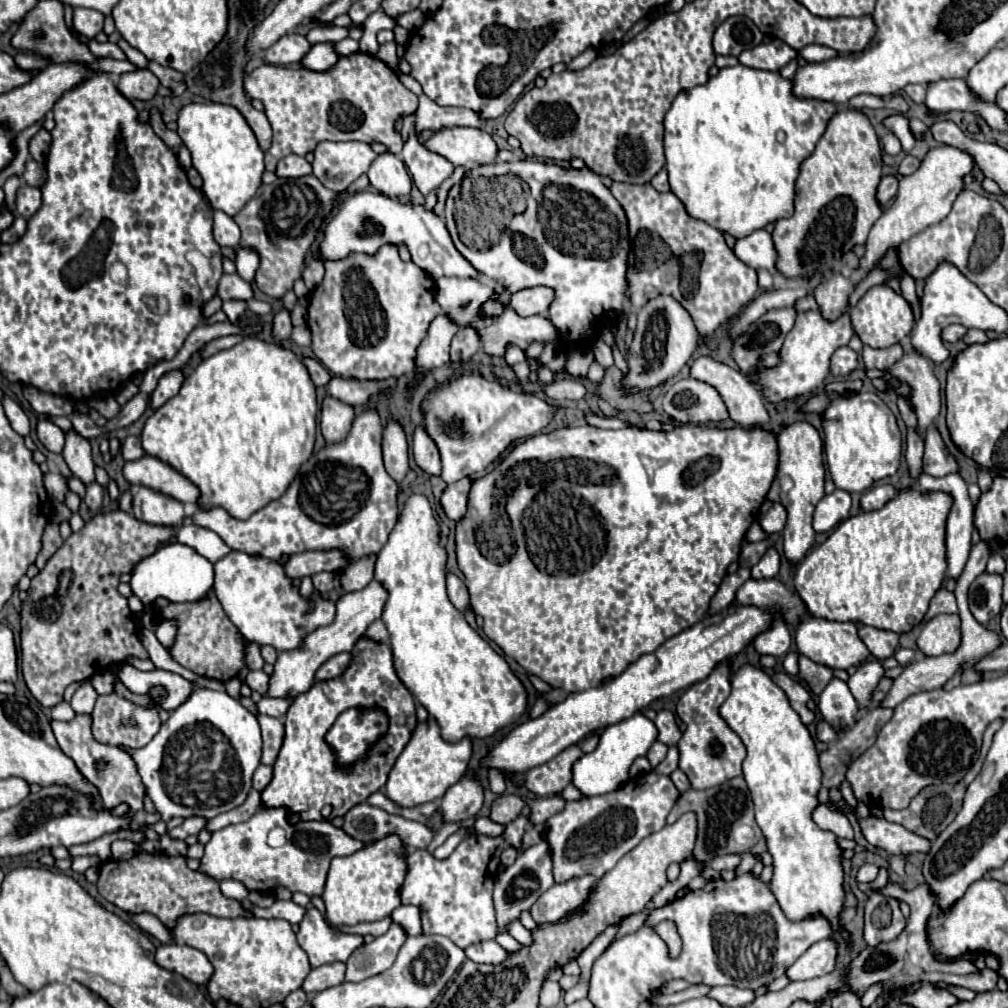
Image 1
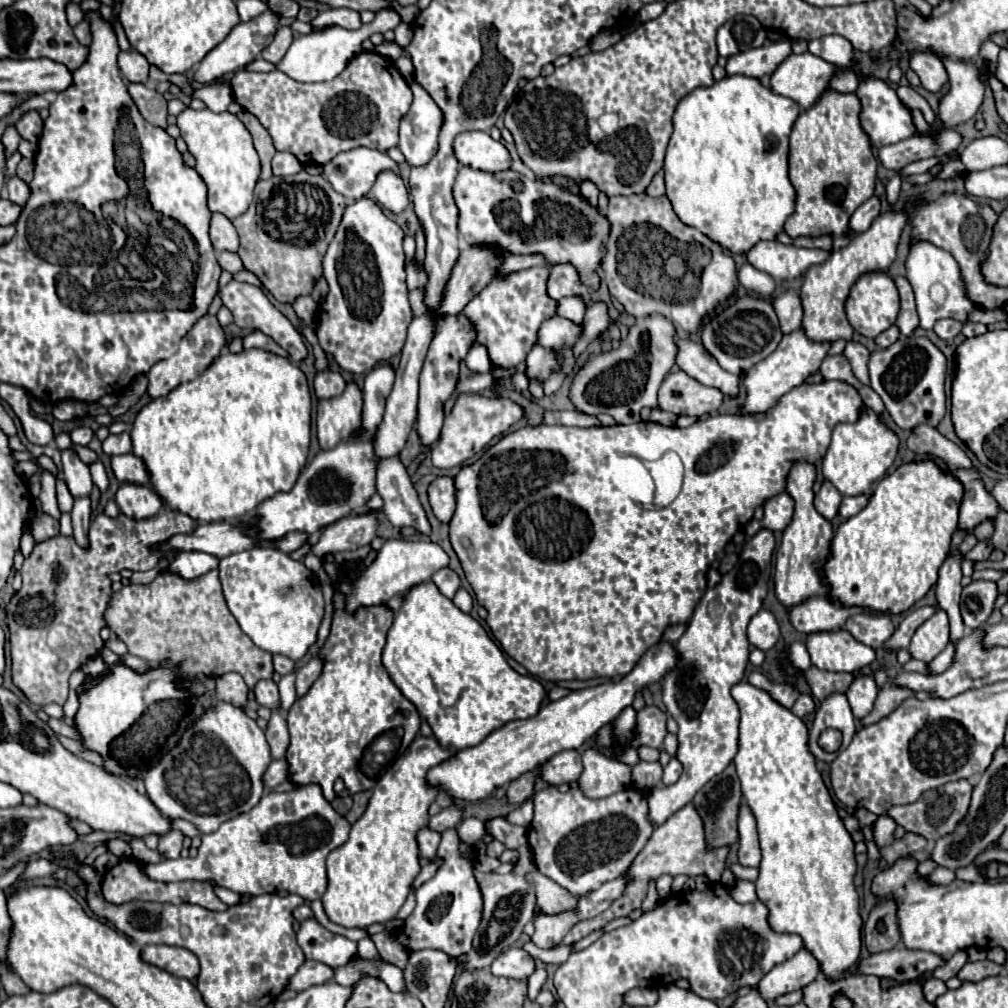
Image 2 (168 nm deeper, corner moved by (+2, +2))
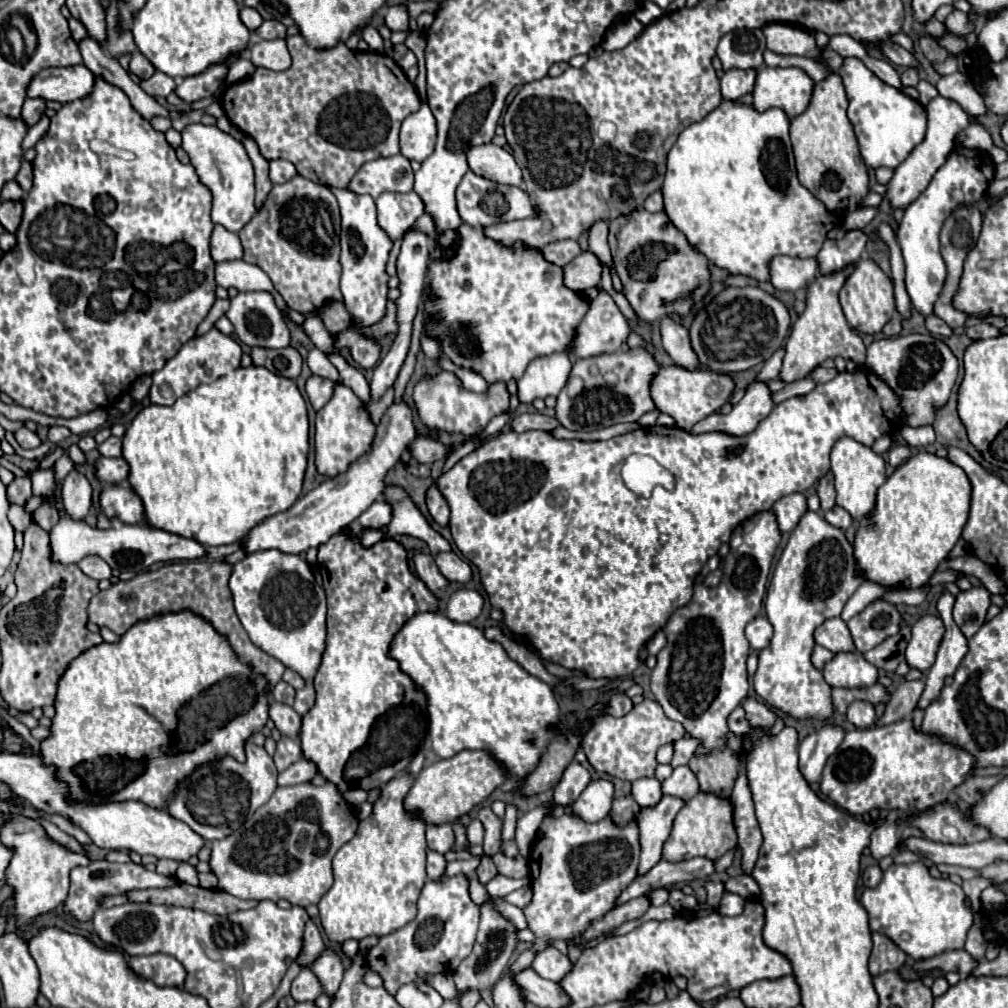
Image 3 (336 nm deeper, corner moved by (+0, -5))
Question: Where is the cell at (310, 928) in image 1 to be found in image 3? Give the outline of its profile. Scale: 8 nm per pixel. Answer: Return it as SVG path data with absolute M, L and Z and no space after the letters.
M324 948L320 956L312 962L312 972L320 978L326 994L336 994L344 974L342 958L332 948Z

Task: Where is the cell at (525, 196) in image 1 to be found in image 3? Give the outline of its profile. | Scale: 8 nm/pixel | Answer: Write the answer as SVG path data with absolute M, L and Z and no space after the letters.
M466 172L462 182L456 188L456 204L458 212L464 224L470 226L492 226L494 222L512 222L512 220L522 220L522 218L532 218L538 214L536 206L532 206L530 196L518 188L518 186L504 186L496 184L492 180L486 180L482 176L476 176L474 172Z

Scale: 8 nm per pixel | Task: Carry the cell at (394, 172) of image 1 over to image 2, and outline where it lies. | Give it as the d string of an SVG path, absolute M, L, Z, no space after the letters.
M384 171L378 175L372 191L374 199L384 207L388 209L390 213L398 215L402 213L408 205L410 205L410 195L408 195L408 187L404 185L404 181L392 173L392 171Z

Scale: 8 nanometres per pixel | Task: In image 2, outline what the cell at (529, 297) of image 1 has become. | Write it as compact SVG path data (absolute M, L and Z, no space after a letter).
M558 263L552 267L552 275L548 279L548 295L552 295L552 299L562 299L568 295L581 295L587 309L592 304L589 291L580 281L578 269L572 263Z

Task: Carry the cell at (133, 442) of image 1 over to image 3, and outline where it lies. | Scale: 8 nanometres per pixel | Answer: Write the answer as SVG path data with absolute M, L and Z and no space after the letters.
M110 436L104 444L98 446L100 454L102 456L108 456L108 458L118 458L122 456L122 438L116 438L116 436Z

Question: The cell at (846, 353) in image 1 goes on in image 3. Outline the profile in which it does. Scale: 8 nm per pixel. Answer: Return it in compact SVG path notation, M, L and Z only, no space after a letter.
M818 366L818 368L814 368L814 372L812 372L812 380L814 380L816 384L830 382L830 380L836 378L836 376L838 376L838 370L836 370L836 368L826 368L826 366Z

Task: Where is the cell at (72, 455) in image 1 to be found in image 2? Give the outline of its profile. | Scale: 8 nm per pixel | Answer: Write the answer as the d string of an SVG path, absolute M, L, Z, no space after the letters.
M72 449L62 451L62 465L64 465L62 475L64 475L64 481L66 481L68 491L72 493L72 497L74 499L88 497L90 491L92 491L92 487L94 487L88 465L82 463Z

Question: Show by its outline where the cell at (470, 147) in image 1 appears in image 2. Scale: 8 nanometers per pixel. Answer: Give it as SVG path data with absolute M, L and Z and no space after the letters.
M466 131L454 139L456 159L472 169L498 173L512 167L508 149L490 137L486 131Z

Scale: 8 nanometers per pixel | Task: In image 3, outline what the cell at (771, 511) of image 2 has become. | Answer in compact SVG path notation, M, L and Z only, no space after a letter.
M790 494L780 498L774 506L772 512L776 516L780 532L792 532L800 520L800 516L808 510L806 506L806 496L804 494Z

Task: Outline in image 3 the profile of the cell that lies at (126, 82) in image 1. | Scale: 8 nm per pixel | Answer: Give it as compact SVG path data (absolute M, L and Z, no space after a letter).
M134 52L132 54L132 60L130 60L130 72L138 78L138 80L148 80L154 72L156 72L156 68L144 58L144 54L142 52Z

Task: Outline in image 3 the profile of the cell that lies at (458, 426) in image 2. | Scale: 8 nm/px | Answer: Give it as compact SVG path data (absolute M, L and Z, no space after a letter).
M414 438L412 446L410 446L412 458L420 464L432 464L436 460L444 460L452 454L452 446L428 440L428 438Z

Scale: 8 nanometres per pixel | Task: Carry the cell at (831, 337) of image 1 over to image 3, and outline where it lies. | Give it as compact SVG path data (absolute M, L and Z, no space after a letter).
M754 380L748 384L744 398L728 414L712 414L692 426L692 434L700 432L726 432L742 436L752 432L760 420L764 420L774 406L772 392L766 382Z

